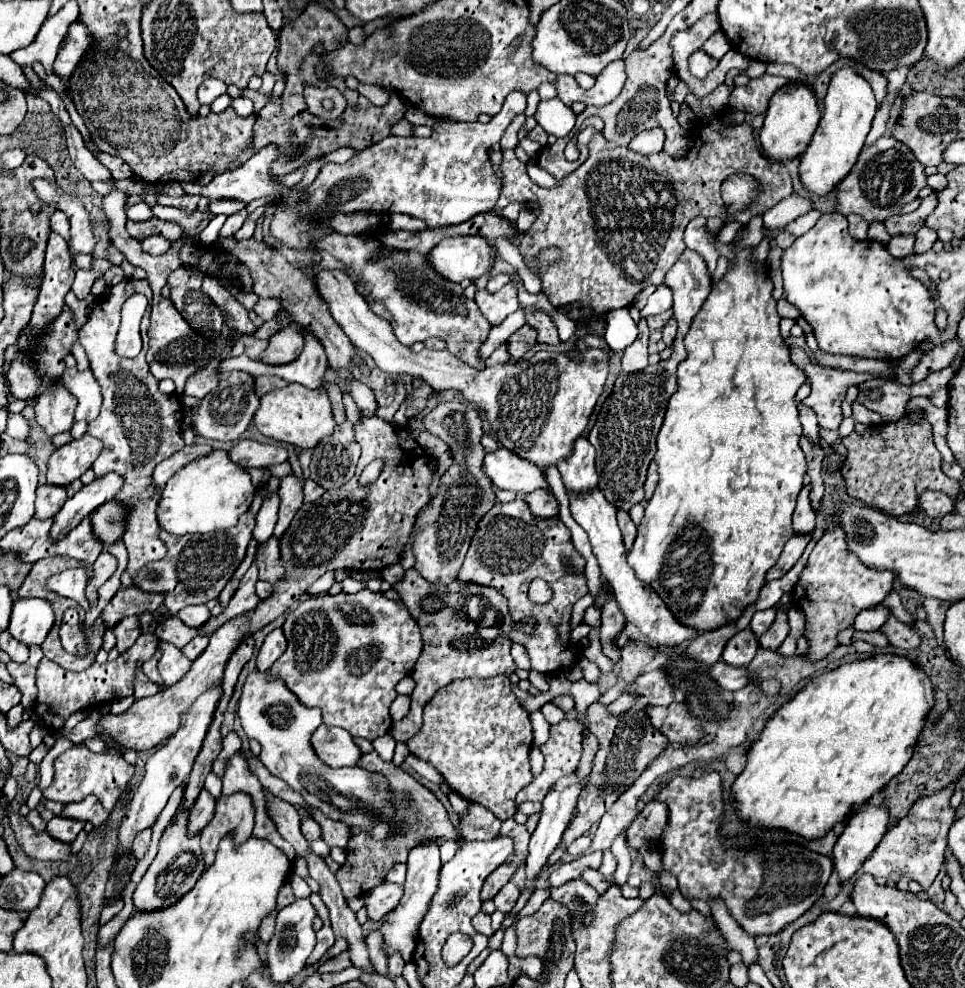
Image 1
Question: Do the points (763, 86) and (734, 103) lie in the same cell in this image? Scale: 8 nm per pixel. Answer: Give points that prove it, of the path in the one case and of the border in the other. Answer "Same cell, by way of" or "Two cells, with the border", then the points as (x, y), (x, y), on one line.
Same cell, by way of (751, 100)

